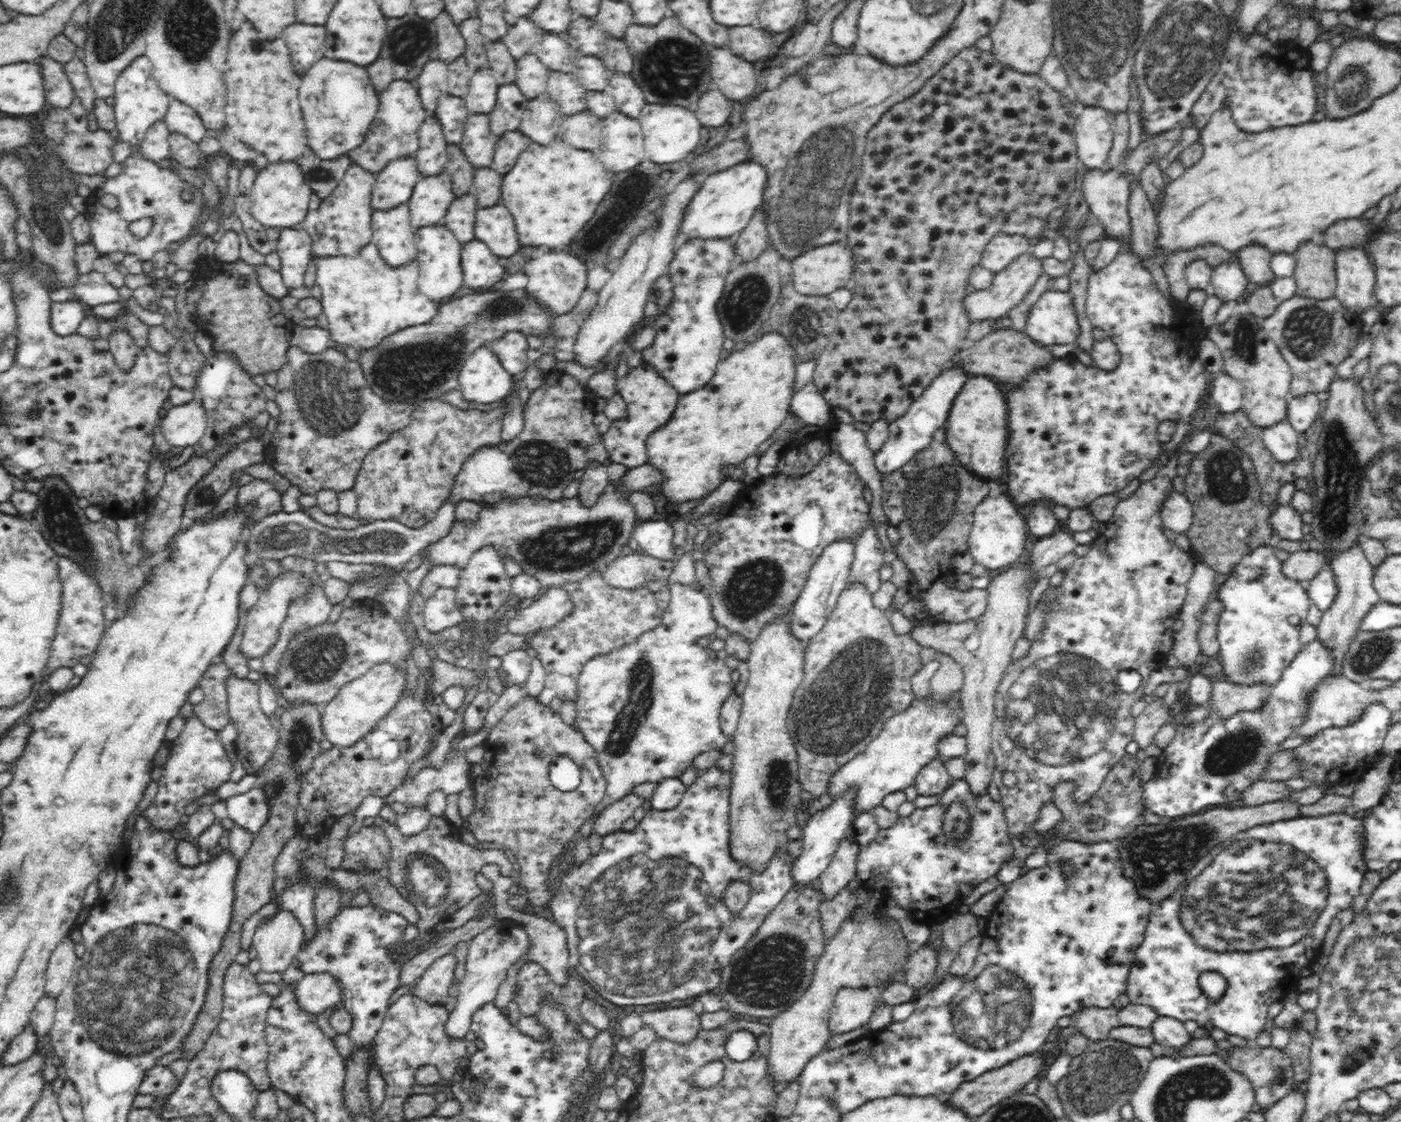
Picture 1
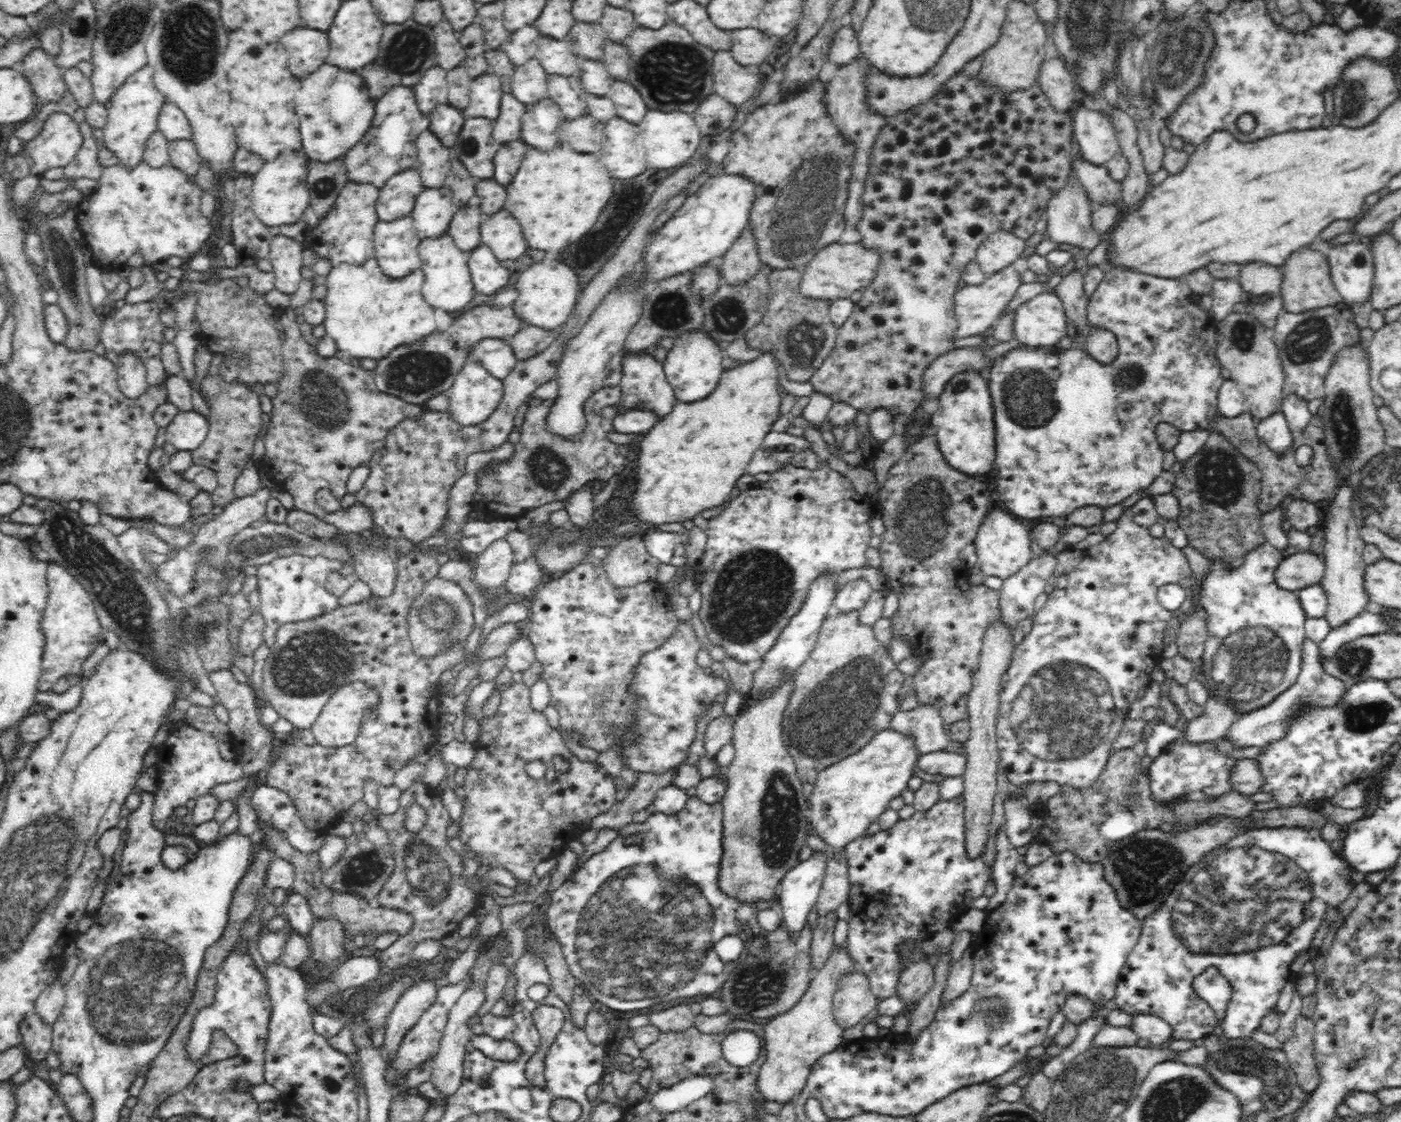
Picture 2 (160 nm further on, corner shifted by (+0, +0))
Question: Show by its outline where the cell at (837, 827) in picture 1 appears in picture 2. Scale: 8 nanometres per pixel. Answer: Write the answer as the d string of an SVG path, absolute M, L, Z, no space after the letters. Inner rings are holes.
M815 852L807 861L800 861L788 872L778 890L778 904L783 923L790 936L798 936L807 925L809 914L815 910L827 860L822 852Z

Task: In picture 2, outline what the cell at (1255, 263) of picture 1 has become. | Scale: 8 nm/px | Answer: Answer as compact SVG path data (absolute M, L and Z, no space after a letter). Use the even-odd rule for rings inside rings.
M1251 262L1241 266L1238 281L1242 290L1261 296L1281 294L1282 273L1274 265L1265 262Z

